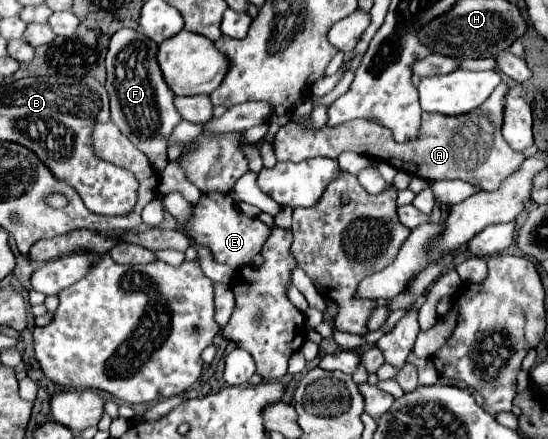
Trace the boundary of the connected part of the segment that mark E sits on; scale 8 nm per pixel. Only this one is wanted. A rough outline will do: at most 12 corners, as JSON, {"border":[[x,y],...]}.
{"border":[[207,193],[187,231],[233,269],[249,265],[269,225]]}

